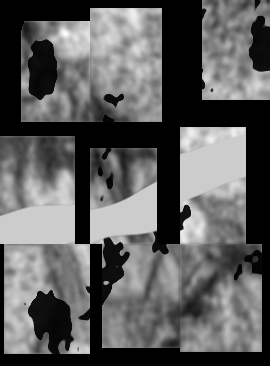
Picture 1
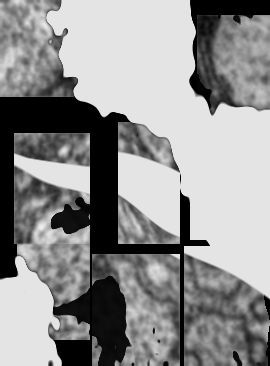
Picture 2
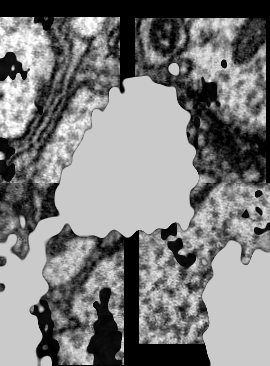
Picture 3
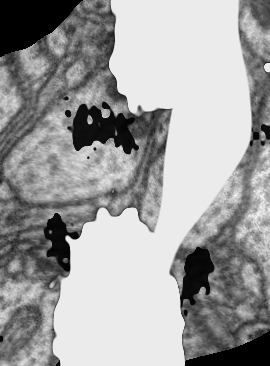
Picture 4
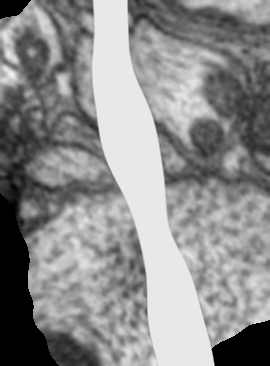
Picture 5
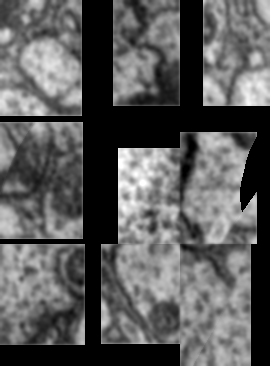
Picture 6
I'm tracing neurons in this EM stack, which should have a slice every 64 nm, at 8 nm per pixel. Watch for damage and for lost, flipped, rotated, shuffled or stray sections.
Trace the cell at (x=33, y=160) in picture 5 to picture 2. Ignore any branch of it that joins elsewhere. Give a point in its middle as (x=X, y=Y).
(x=80, y=238)

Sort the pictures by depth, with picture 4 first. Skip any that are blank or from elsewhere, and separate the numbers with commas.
4, 3, 1, 6, 2, 5

